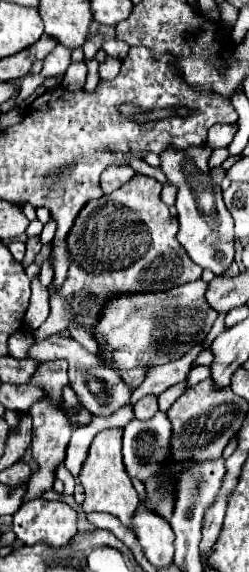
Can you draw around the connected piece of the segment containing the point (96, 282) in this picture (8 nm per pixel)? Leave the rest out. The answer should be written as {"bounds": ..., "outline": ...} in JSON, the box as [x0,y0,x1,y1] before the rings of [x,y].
{"bounds":[33,175,203,341],"outline":[[[137,175],[129,183],[125,183],[121,189],[117,189],[111,195],[103,195],[101,199],[89,201],[81,213],[75,219],[75,225],[67,237],[69,251],[71,251],[71,267],[67,281],[61,287],[61,293],[49,287],[51,291],[51,313],[47,321],[33,331],[35,341],[43,341],[45,337],[51,337],[63,329],[69,327],[71,321],[77,321],[85,325],[89,331],[97,325],[97,317],[101,313],[101,307],[111,295],[121,293],[149,293],[149,291],[167,291],[175,285],[183,285],[189,281],[195,281],[201,277],[203,269],[199,265],[193,265],[189,261],[189,255],[185,249],[181,249],[181,243],[177,241],[177,219],[169,213],[169,207],[161,201],[161,183],[147,175]]]}

